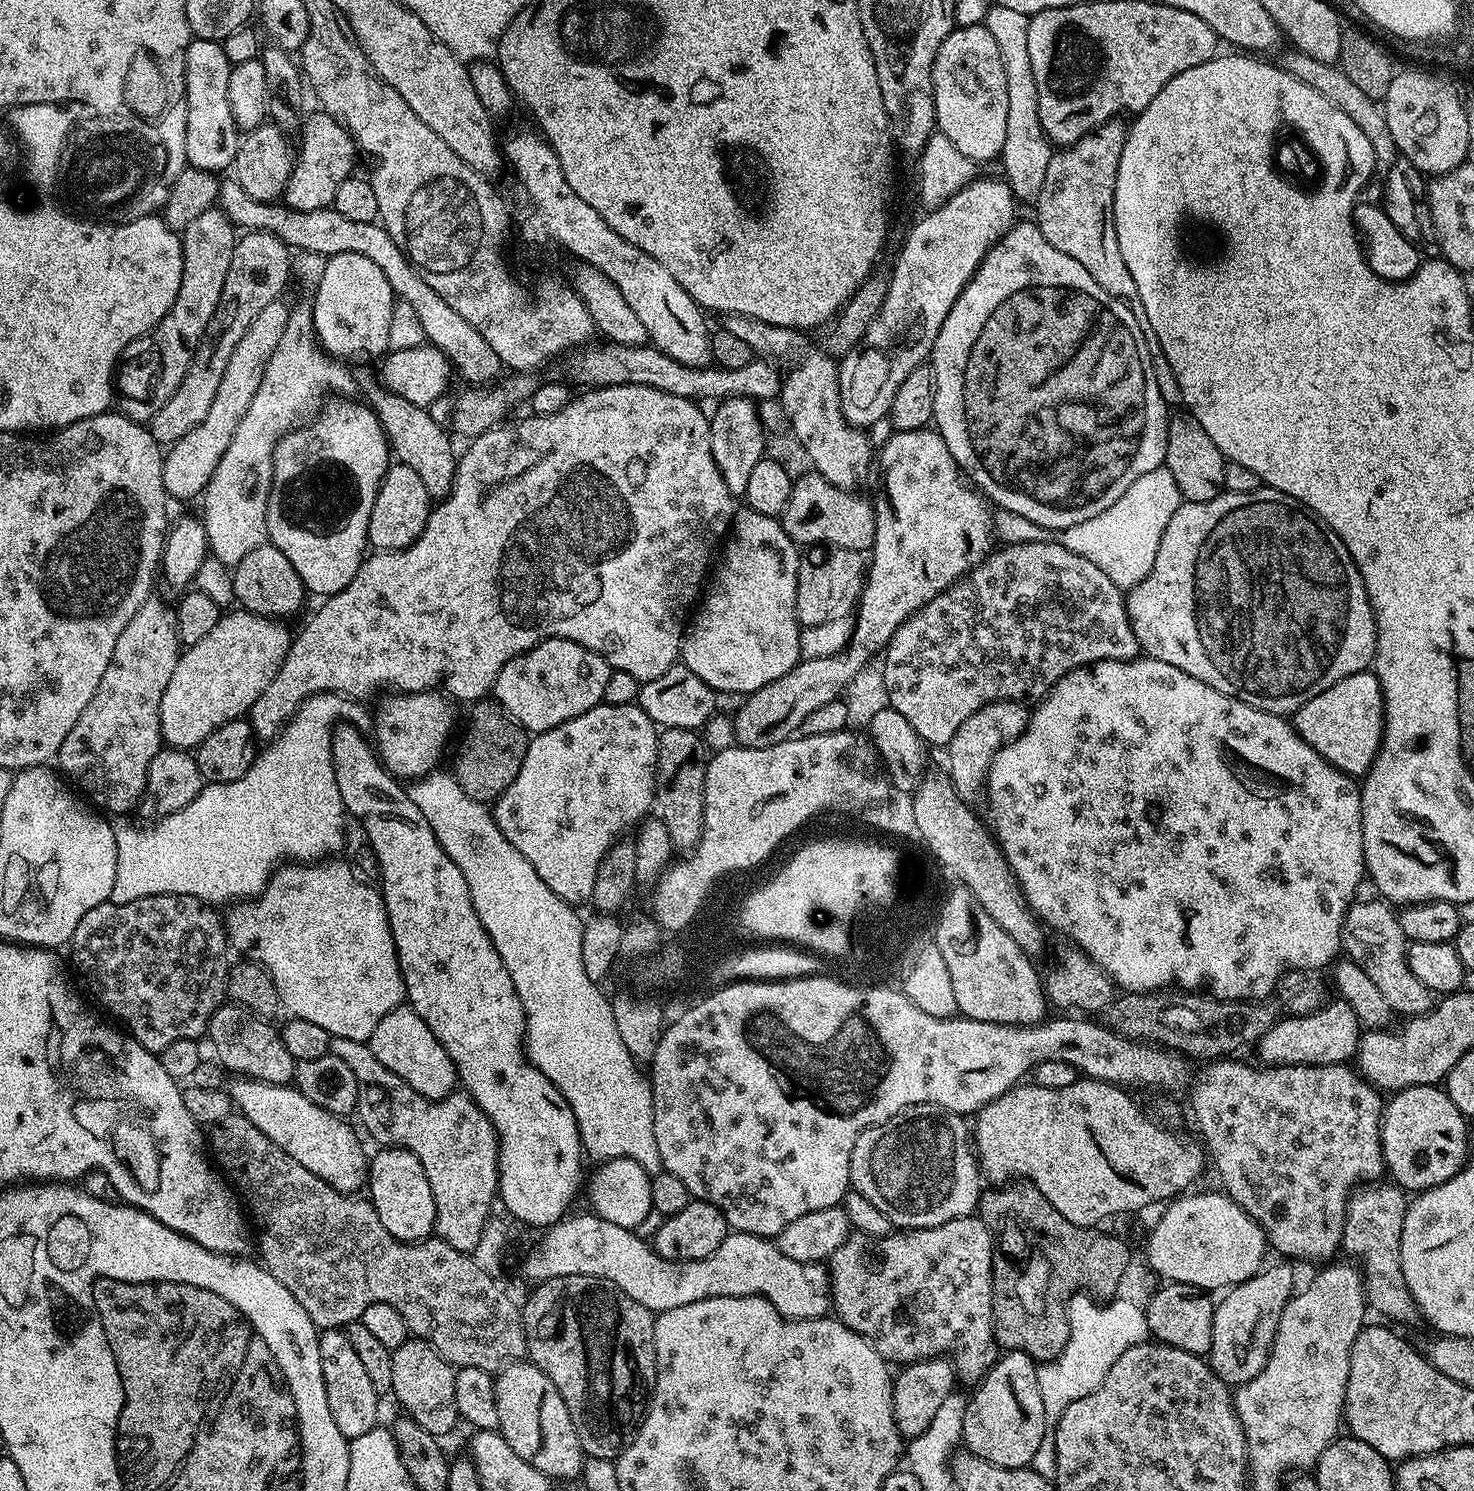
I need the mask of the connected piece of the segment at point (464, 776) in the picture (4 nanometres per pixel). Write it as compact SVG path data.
M485 698L473 703L471 708L472 717L468 720L468 729L460 740L456 761L450 768L458 786L462 786L466 795L481 802L495 802L507 790L510 782L518 778L518 770L522 770L522 758L526 758L530 736L491 699Z

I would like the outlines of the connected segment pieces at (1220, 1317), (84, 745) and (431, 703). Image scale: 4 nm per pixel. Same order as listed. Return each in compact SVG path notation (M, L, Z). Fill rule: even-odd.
M1284 1264L1277 1268L1265 1267L1246 1282L1229 1287L1223 1293L1224 1301L1216 1304L1212 1348L1206 1354L1206 1359L1226 1385L1246 1383L1258 1375L1268 1361L1268 1350L1278 1330L1278 1318L1293 1291L1292 1272L1287 1268L1289 1265Z
M156 599L147 600L138 610L138 614L130 618L126 630L122 630L118 638L118 646L114 646L110 666L106 666L106 674L102 674L102 682L98 682L98 690L94 690L94 698L90 698L90 706L82 710L82 718L74 722L74 730L66 734L66 742L62 742L58 753L58 765L60 764L61 768L59 771L97 809L105 808L105 810L100 809L105 813L128 812L139 800L145 799L150 762L154 762L154 754L158 754L162 747L160 738L162 694L166 694L170 674L174 674L174 666L178 666L182 645L176 629L175 611Z
M439 690L431 692L397 692L379 697L380 705L374 708L374 750L387 772L404 782L413 782L421 776L437 771L441 767L444 747L452 736L452 727L456 724L456 712L453 701Z

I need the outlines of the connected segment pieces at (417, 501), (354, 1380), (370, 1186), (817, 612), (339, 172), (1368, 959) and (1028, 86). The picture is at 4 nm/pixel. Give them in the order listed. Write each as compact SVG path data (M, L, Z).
M399 462L389 463L380 483L378 498L372 500L372 503L374 510L370 514L368 542L373 549L382 552L393 552L414 543L422 534L434 507L422 478L418 478L418 473L410 470L410 466Z
M329 1328L319 1333L318 1354L322 1358L322 1378L326 1386L326 1402L330 1402L330 1414L334 1414L334 1422L338 1430L350 1442L377 1427L380 1416L381 1393L374 1390L374 1382L362 1367L362 1361L350 1344L347 1331Z
M384 1146L379 1151L377 1156L371 1157L366 1185L366 1196L378 1214L378 1222L382 1222L382 1226L386 1226L386 1230L390 1230L393 1238L401 1244L429 1239L436 1227L436 1207L422 1162L418 1162L418 1158L405 1148Z
M808 546L803 549L798 566L796 616L804 628L822 626L828 620L848 616L857 607L866 579L866 556L863 552Z
M317 110L312 117L303 121L298 140L298 159L292 165L292 177L284 187L283 203L294 212L309 212L319 208L330 208L339 184L353 175L358 157L356 143L351 134L334 117L323 110Z
M1360 898L1348 907L1340 935L1343 955L1362 966L1362 970L1366 970L1370 982L1378 986L1378 991L1381 992L1382 998L1386 998L1393 1013L1400 1015L1401 1012L1401 1017L1404 1018L1421 1016L1434 1006L1434 993L1422 986L1422 982L1418 982L1418 978L1414 978L1410 970L1409 941L1405 940L1402 934L1399 915L1383 899L1375 899Z
M993 3L983 22L984 28L990 30L994 42L998 42L998 54L1002 54L1002 70L1006 70L1006 142L1002 142L998 164L1004 167L1003 179L1011 188L1012 195L1020 202L1036 201L1042 190L1042 182L1046 182L1046 166L1050 166L1054 151L1038 118L1038 86L1034 82L1030 50L1026 43L1029 19L1026 14L1018 14L1018 10Z

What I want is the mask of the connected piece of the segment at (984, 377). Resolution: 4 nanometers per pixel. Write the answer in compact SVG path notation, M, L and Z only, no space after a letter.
M1035 222L1014 223L982 258L970 282L962 294L958 294L958 302L950 306L946 322L942 322L942 330L932 347L930 367L933 376L934 428L946 442L961 473L993 505L996 503L997 509L1028 518L1049 533L1058 534L1063 528L1078 526L1078 522L1086 522L1102 514L1114 506L1114 502L1118 502L1118 498L1122 498L1122 494L1126 494L1126 490L1130 490L1130 486L1134 486L1142 474L1150 474L1150 470L1164 463L1170 408L1158 390L1158 378L1154 374L1150 350L1138 326L1138 318L1134 318L1132 311L1121 300L1106 294L1106 290L1102 290L1102 286L1098 286L1098 282L1094 282L1090 273L1080 263L1074 262L1070 254L1062 254L1062 250L1050 246L1050 242L1046 242L1046 234L1042 234Z

